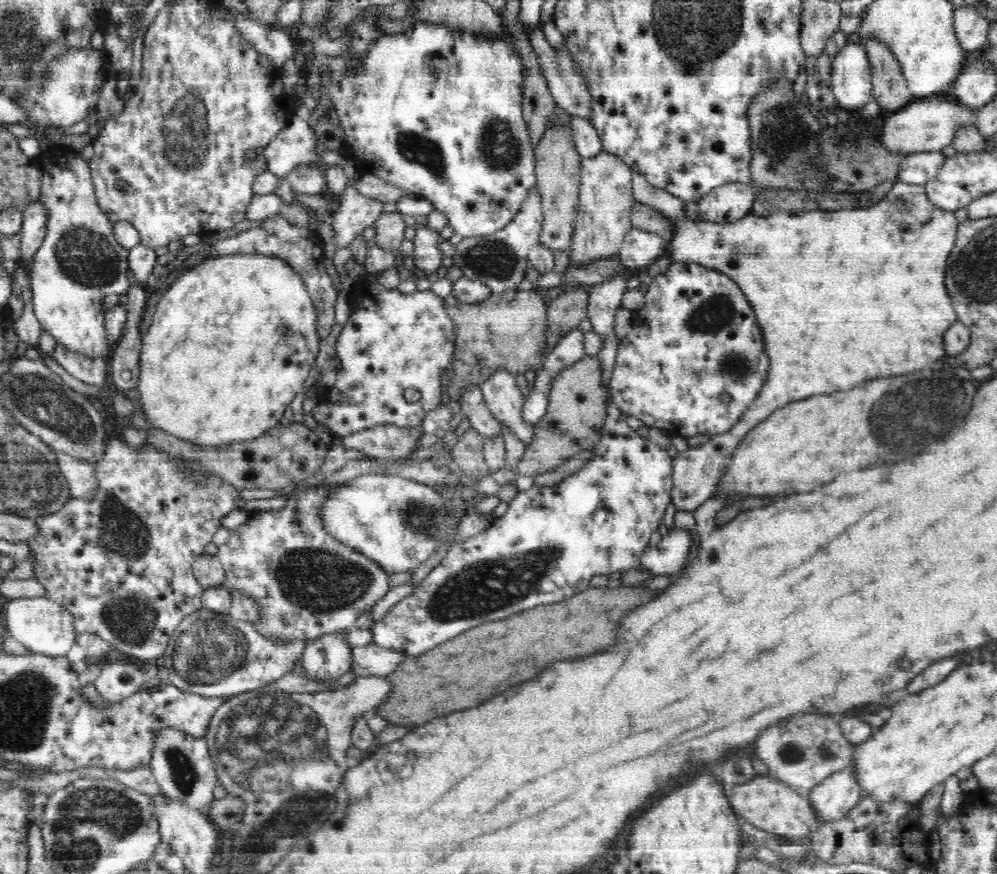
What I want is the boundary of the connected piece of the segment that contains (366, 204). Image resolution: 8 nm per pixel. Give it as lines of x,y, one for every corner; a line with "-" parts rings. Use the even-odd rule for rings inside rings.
348,186
342,195
341,204
332,209
331,214
336,248
349,246
357,234
372,226
383,213
384,204

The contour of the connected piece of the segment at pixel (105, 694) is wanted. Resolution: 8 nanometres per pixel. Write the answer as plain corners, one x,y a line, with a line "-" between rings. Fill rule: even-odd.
119,660
105,662
94,682
97,692
107,703
115,703
132,696
146,682
142,668

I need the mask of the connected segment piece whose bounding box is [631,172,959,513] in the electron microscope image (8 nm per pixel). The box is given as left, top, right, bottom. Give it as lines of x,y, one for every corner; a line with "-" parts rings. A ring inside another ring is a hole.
632,172
631,183
633,197
636,203
642,203
654,208
667,222
671,224
673,235
671,236
671,259
676,263
682,264
697,264
718,271
719,274
724,274
738,286
743,298
750,303
752,312
755,313
755,322
758,322
759,332
763,339
763,350
766,356
770,359
770,366
767,369
767,379
764,386
760,389
758,396
754,402
746,408
740,420
722,434
712,435
710,439
697,448
688,447
687,450
674,453
673,456
673,490
671,502
676,507
677,511
689,511
694,513
703,502
712,498
715,484
722,477
723,470
734,456
734,450
744,440
744,437
757,427
758,424
764,422
777,411
779,408
794,402
794,400
804,400
812,394
832,394
838,390
848,390
852,386
856,386
862,380
868,378
878,378
878,376
900,376
900,374
908,374
914,370
922,370
932,366
936,360
942,360
948,354
945,352
943,336
946,330
957,321
955,309
952,308
952,303
948,291
946,291
945,272
947,268
947,260
956,244
958,220
954,215
954,211
944,211
940,207
936,207
926,194
925,185
908,184
896,180
891,190
876,202
873,206
856,208
856,210
834,210
834,212
822,212
822,209
812,209
809,211
801,211
794,213
773,212
766,216
755,216
748,214
744,218
736,221
731,221
730,224
718,224
713,221
700,221
686,218
684,215
684,205
686,201
680,200
677,196
666,192
665,190
656,188
646,181
646,178
640,173

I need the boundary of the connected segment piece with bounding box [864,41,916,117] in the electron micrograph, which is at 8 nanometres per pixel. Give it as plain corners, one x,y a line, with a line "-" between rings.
878,41
864,44
871,67
872,95
880,106
882,117
897,115
914,104
906,78
890,50

